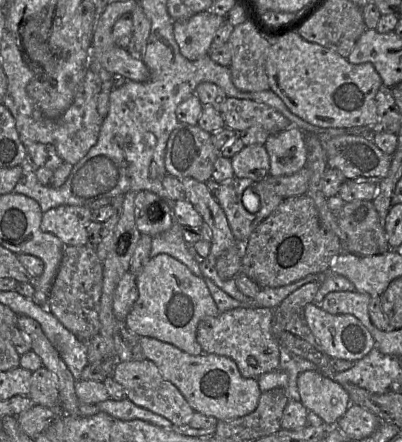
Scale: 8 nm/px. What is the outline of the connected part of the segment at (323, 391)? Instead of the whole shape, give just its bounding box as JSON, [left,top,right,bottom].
[297,371,351,424]

